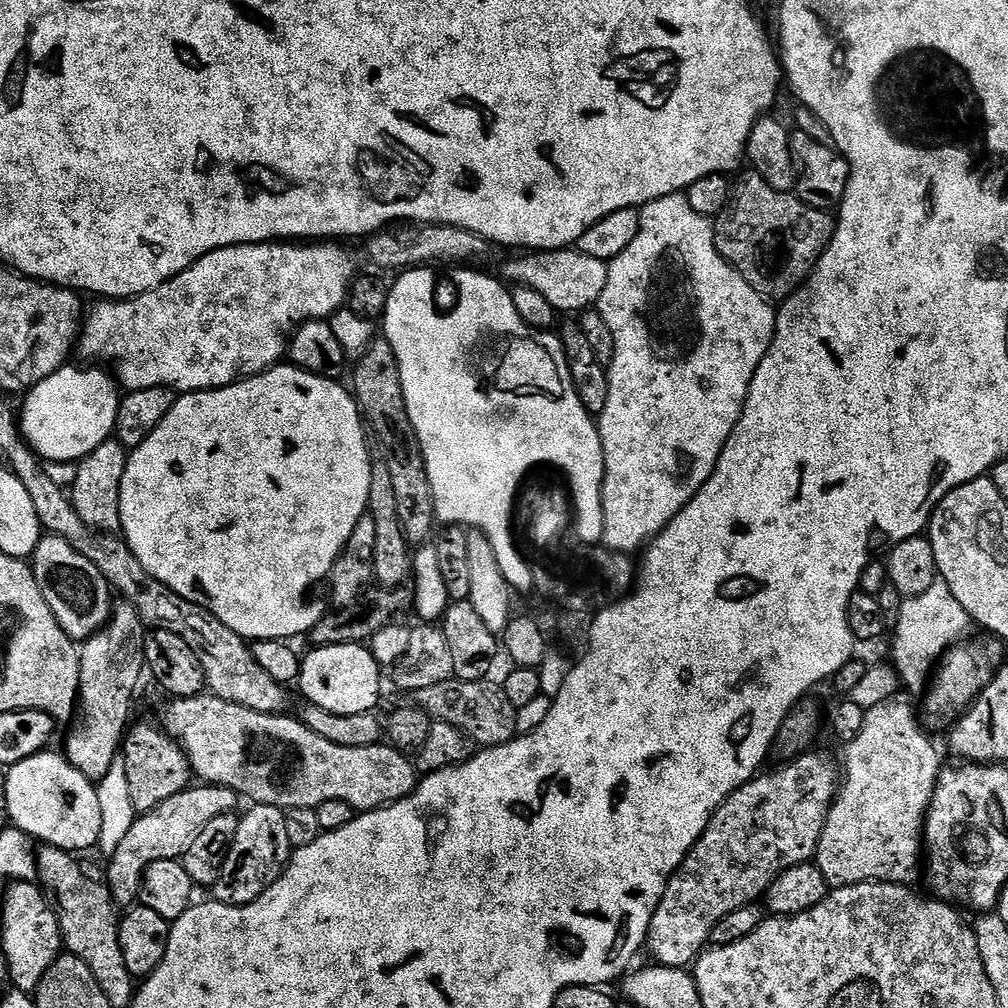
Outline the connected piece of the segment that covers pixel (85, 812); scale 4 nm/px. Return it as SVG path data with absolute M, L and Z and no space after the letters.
M45 750L7 769L8 777L2 780L2 786L6 790L8 820L29 838L35 838L37 841L40 839L41 845L61 848L63 852L73 854L81 854L80 852L86 851L87 848L95 849L102 834L102 806L96 793L97 787L59 751L52 751Z

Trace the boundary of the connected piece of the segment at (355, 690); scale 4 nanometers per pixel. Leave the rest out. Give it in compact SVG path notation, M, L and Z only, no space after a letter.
M326 644L311 649L309 656L303 657L300 666L298 687L304 691L305 701L318 706L322 710L330 710L334 714L360 714L362 712L376 712L376 703L380 700L380 672L382 666L372 657L371 647L364 644Z

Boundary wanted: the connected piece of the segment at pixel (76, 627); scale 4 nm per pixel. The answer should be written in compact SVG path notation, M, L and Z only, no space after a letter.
M42 535L30 557L30 563L34 578L42 590L42 598L46 598L46 606L50 606L58 626L62 626L62 630L72 641L83 642L108 623L114 607L110 585L98 566L94 566L94 562L74 550L70 542L66 542L61 536Z

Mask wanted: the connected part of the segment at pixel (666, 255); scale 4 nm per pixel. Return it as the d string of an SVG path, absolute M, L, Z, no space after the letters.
M675 192L652 200L639 209L640 229L637 237L620 254L607 261L608 277L606 288L602 290L598 311L600 317L610 326L610 334L614 338L614 354L612 363L607 365L608 393L606 406L599 409L598 427L600 441L604 451L604 489L602 490L602 526L604 527L603 547L616 552L634 553L635 548L643 549L653 538L659 536L661 530L685 508L698 494L700 484L679 484L676 475L680 472L680 463L689 460L692 468L701 474L707 474L716 466L720 449L730 438L734 426L744 409L748 397L748 387L772 345L772 337L776 335L777 309L760 293L747 284L744 275L737 272L731 264L727 264L716 249L716 233L714 224L709 217L698 214L690 206L687 195Z

